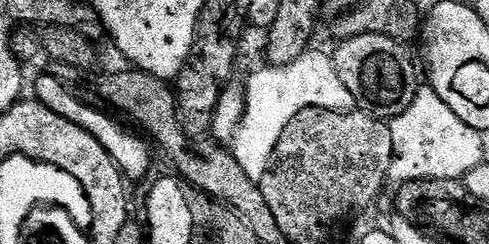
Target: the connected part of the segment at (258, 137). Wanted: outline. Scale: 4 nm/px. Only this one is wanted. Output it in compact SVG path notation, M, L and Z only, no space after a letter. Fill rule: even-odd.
M312 48L306 54L297 56L293 64L288 66L268 65L267 70L259 70L256 74L251 74L245 78L245 89L247 92L247 107L243 113L241 124L237 128L233 139L233 153L241 169L249 176L249 179L259 183L265 176L265 172L271 163L271 154L277 148L277 140L281 140L281 132L305 108L321 108L322 110L353 110L356 109L357 103L353 92L349 92L345 78L335 71L335 66L331 63L331 58L327 54L322 54L318 48Z

